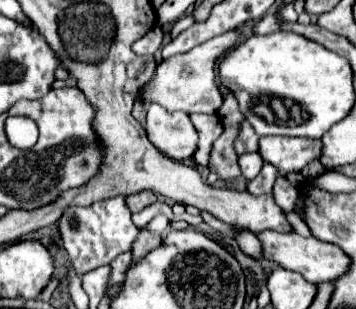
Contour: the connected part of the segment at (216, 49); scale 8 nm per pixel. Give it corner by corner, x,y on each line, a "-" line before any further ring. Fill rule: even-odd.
229,30
221,36
215,36
211,40
207,40
205,44
199,44
195,50
187,52
187,54
177,54
169,60
163,60
155,72
155,76
141,88
139,96
143,98
143,102
151,104
157,102
163,108
167,108
169,112
173,110
183,110
187,114
193,112
205,112
205,114
215,114
223,102
221,96
221,88
217,84
217,72
215,66
221,60
221,56
231,50
231,46
235,46
239,42
241,30

